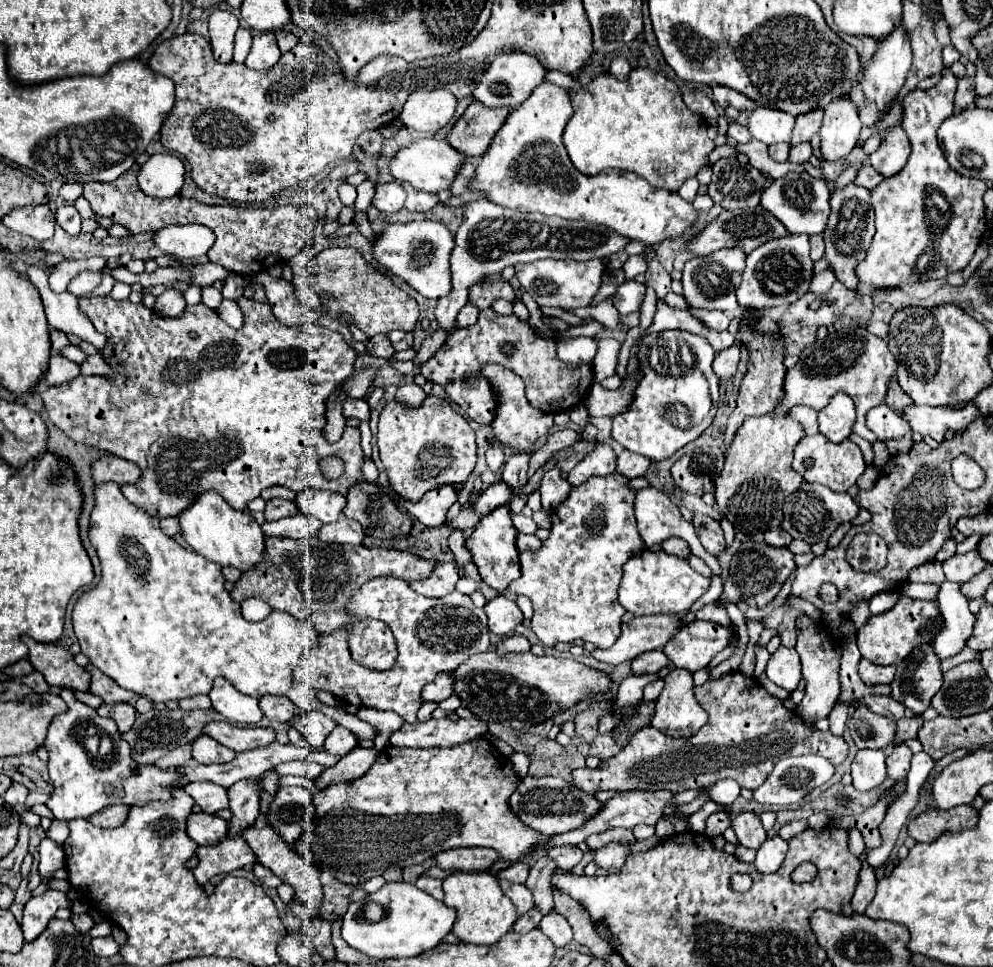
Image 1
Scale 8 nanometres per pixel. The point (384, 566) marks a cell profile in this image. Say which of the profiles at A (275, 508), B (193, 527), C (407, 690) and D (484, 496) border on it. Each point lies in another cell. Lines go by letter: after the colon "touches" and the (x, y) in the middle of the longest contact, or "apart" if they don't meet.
A: apart
B: touches (261, 561)
C: touches (365, 583)
D: apart

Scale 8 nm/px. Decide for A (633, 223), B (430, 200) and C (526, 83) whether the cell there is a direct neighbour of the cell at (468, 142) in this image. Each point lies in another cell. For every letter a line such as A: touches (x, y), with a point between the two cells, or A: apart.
A: touches (494, 135)
B: apart
C: touches (491, 107)

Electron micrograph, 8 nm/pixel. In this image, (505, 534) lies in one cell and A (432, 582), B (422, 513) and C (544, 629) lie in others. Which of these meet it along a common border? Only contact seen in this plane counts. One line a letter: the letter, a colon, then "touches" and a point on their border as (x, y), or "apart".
A: apart
B: apart
C: touches (519, 570)

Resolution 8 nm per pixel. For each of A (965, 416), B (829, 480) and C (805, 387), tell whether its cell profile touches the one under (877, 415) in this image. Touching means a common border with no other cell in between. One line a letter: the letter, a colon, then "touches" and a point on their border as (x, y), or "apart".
A: touches (906, 422)
B: apart
C: touches (865, 420)

